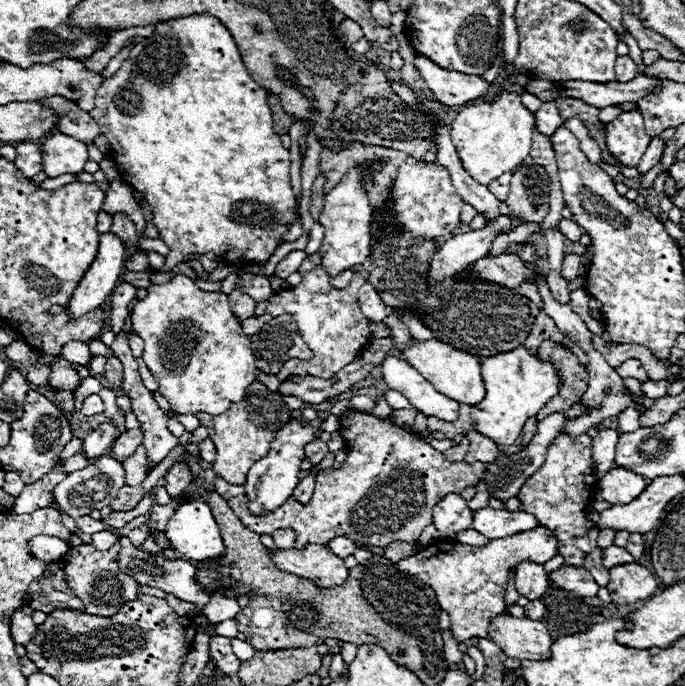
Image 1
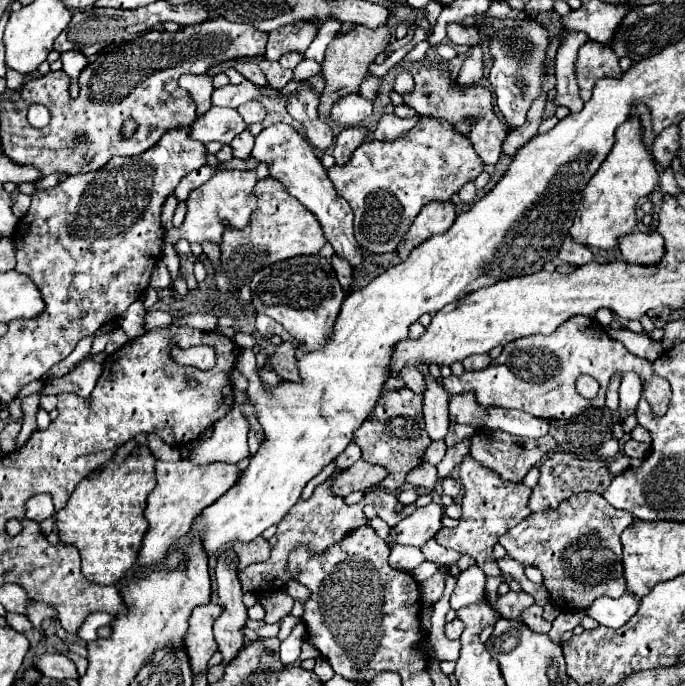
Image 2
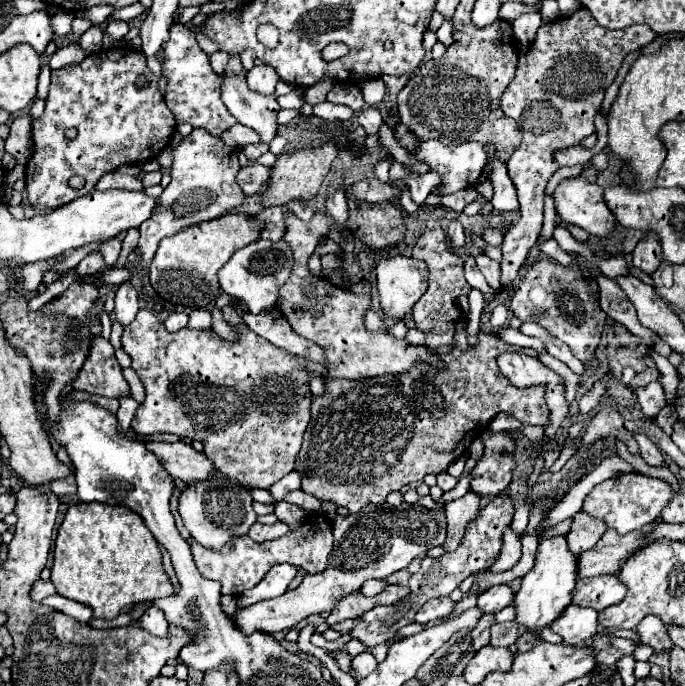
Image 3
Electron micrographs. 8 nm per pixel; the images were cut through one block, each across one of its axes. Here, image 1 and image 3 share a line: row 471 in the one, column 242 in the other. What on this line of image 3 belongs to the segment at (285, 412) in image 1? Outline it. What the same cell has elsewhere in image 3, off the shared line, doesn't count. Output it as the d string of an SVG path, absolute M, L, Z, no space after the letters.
M226 214L218 220L200 222L186 230L164 238L158 244L156 256L150 264L150 284L164 300L194 308L212 308L220 294L216 272L230 260L230 256L260 238L264 222L248 214Z

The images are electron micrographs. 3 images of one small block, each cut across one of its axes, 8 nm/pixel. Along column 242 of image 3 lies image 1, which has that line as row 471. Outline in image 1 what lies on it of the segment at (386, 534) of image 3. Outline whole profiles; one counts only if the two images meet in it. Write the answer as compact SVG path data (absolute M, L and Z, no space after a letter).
M612 468L600 482L598 490L600 496L610 504L630 504L644 492L648 486L646 478L640 478L638 474L632 474L628 468Z

